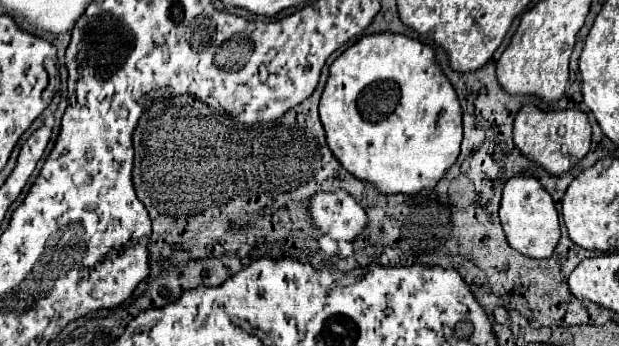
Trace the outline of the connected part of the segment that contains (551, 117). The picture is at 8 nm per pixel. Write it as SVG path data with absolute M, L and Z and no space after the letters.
M524 105L514 121L514 145L524 157L530 157L536 165L542 165L550 175L560 177L576 167L590 149L592 127L586 113L578 109L564 111L540 111L534 105Z

